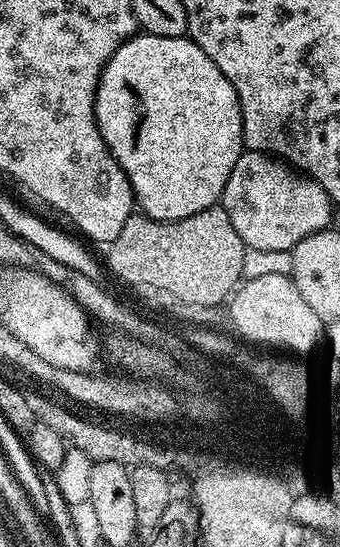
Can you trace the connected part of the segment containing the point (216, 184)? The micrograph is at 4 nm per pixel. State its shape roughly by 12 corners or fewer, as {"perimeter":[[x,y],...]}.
{"perimeter":[[187,36],[109,58],[95,125],[138,211],[216,207],[237,90]]}

